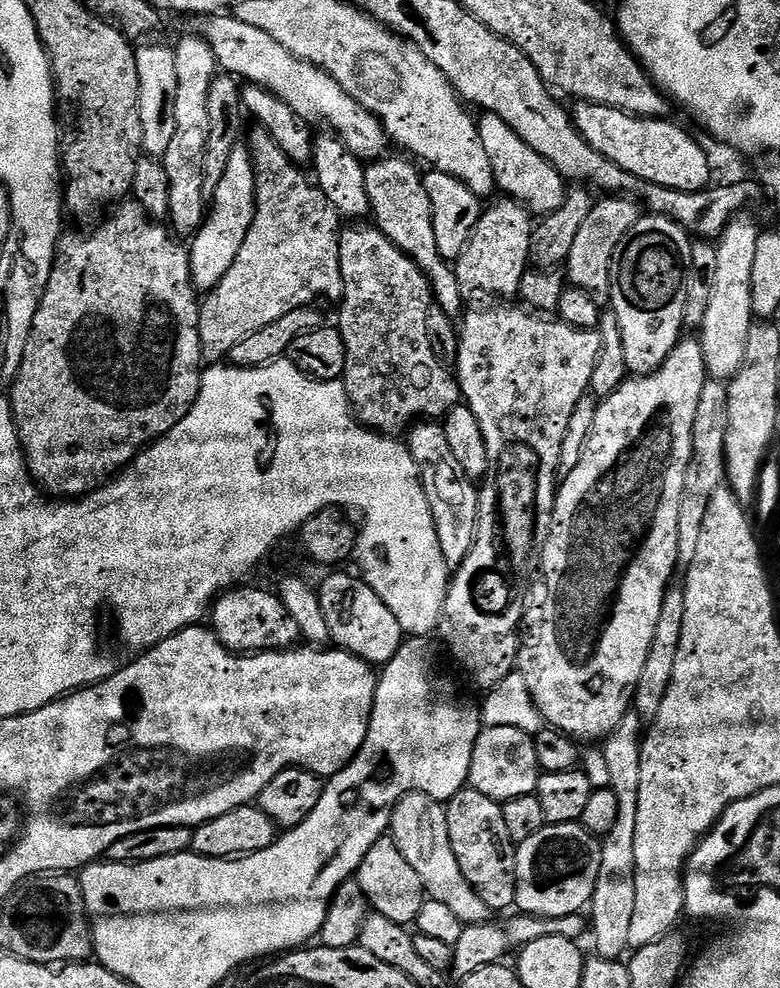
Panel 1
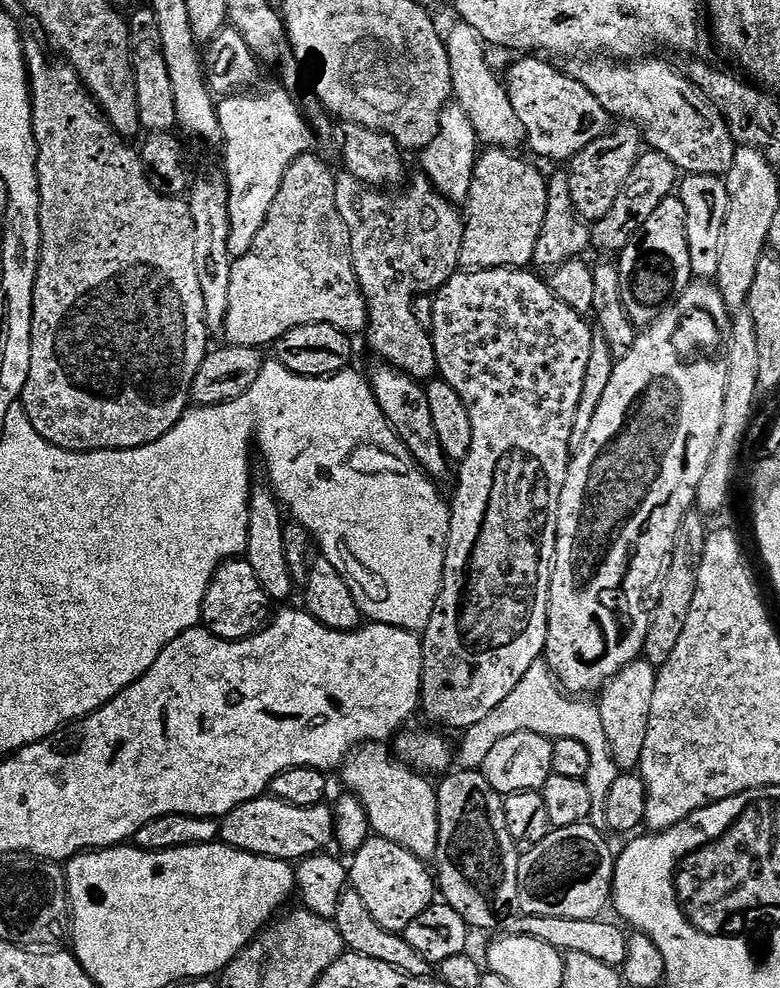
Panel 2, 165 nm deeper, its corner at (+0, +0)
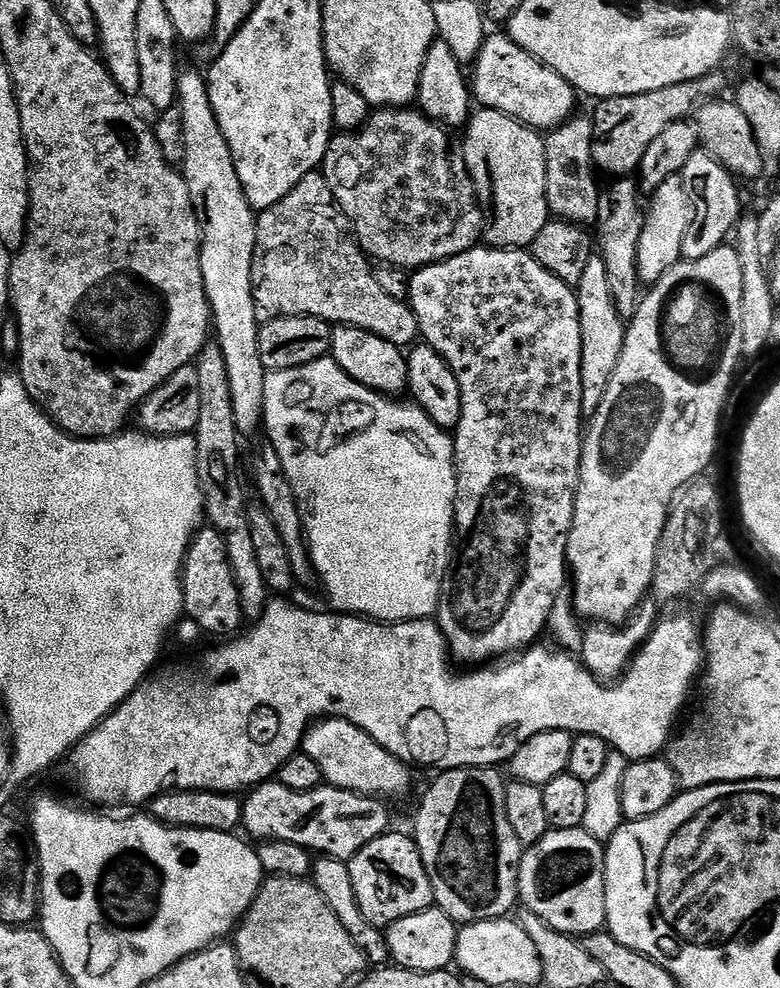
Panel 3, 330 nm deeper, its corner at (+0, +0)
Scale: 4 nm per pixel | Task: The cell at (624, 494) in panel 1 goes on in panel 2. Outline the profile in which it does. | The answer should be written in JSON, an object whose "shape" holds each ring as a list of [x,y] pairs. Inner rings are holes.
{"shape":[[[651,330],[641,331],[628,352],[617,359],[614,370],[610,374],[610,383],[606,385],[606,394],[602,394],[602,402],[598,402],[598,410],[594,410],[594,422],[590,422],[588,428],[583,432],[581,440],[584,441],[581,442],[580,449],[577,452],[575,449],[571,453],[568,473],[564,479],[558,502],[556,559],[552,562],[552,581],[548,591],[548,637],[544,643],[544,650],[547,667],[551,669],[557,681],[565,689],[592,687],[595,689],[597,685],[607,680],[608,677],[615,676],[624,665],[631,664],[643,653],[644,639],[648,633],[650,619],[648,591],[651,588],[653,591],[659,585],[676,541],[678,526],[685,513],[695,505],[696,487],[698,482],[702,482],[702,474],[706,474],[706,466],[712,457],[712,446],[722,426],[722,406],[725,398],[724,368],[712,368],[712,364],[704,364],[704,368],[684,368],[684,364],[676,360],[674,344]]]}

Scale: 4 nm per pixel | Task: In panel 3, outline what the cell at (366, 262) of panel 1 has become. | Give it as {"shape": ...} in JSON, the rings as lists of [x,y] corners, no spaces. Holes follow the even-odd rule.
{"shape":[[[408,106],[376,110],[355,132],[333,135],[322,165],[336,207],[350,225],[361,252],[373,261],[380,260],[376,262],[381,265],[405,270],[448,260],[477,247],[482,240],[481,205],[463,159],[452,153],[449,133],[437,121],[412,110]]]}

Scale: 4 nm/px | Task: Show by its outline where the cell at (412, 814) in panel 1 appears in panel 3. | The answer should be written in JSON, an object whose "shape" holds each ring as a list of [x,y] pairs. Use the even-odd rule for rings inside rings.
{"shape":[[[327,719],[313,723],[304,736],[302,750],[318,762],[321,777],[333,788],[357,792],[360,796],[389,798],[402,795],[412,784],[409,765],[378,746],[370,734],[345,720]]]}

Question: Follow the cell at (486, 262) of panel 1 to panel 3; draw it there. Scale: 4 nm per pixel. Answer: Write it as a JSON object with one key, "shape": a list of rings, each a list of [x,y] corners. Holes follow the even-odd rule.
{"shape":[[[480,108],[471,113],[463,129],[462,159],[481,201],[492,200],[492,221],[482,232],[485,245],[509,250],[531,249],[534,238],[550,219],[546,198],[544,136],[513,116]]]}

